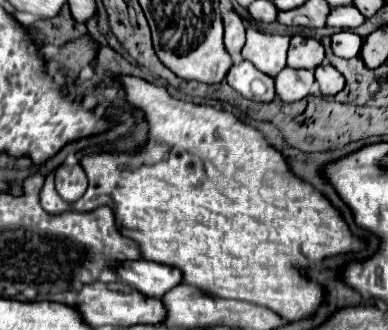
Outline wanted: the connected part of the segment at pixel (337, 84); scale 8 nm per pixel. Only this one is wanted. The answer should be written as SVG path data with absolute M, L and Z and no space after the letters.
M320 64L316 68L316 80L324 96L334 96L344 88L344 76L332 64Z

